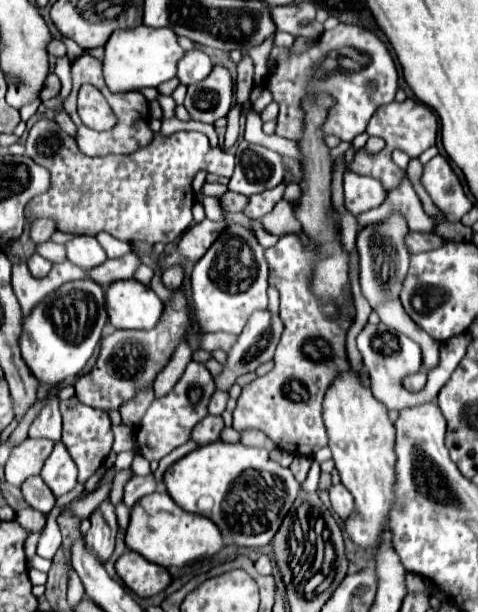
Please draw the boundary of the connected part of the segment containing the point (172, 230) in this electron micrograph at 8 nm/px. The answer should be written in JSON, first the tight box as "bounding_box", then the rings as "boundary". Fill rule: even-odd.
{"bounding_box":[26,120,234,246],"boundary":[[[38,120],[26,140],[26,154],[40,166],[44,166],[50,172],[50,188],[44,194],[38,194],[32,198],[26,206],[26,216],[40,220],[40,218],[52,218],[56,222],[56,228],[60,232],[68,234],[84,234],[84,236],[96,236],[100,232],[108,232],[114,238],[122,242],[146,242],[150,246],[162,242],[170,244],[176,238],[180,238],[190,226],[192,226],[192,206],[194,206],[194,190],[192,190],[192,178],[198,170],[208,170],[212,174],[230,178],[234,172],[234,156],[228,152],[222,152],[220,148],[210,148],[208,136],[202,132],[176,132],[172,136],[162,136],[160,132],[154,134],[152,142],[144,148],[132,152],[132,154],[110,154],[102,158],[90,158],[84,156],[76,140],[66,134],[54,120]]]}

